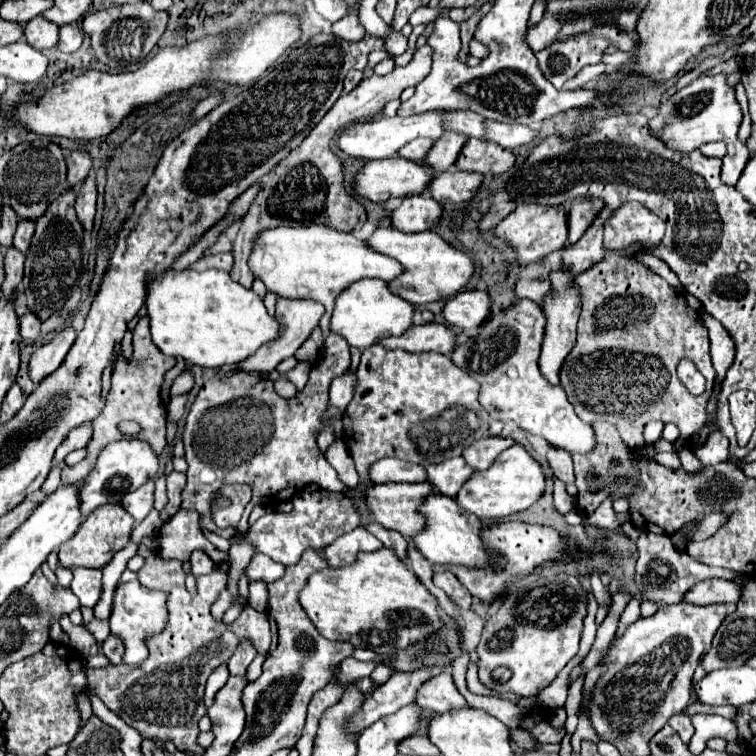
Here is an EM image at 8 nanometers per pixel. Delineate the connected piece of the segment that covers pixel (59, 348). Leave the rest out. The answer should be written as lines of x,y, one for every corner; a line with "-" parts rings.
68,326
62,332
58,332
50,342
34,350
30,360
30,378
34,380
34,384
38,384
40,378
52,374
64,362
74,340
76,340
76,330

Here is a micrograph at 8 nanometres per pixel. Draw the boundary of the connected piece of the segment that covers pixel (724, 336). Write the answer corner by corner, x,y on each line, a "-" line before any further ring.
702,312
704,326
710,332
710,346
712,346
712,364
716,370
716,382
720,384
726,376
726,370
734,362
734,342
730,334
724,330
724,326
714,320
708,312

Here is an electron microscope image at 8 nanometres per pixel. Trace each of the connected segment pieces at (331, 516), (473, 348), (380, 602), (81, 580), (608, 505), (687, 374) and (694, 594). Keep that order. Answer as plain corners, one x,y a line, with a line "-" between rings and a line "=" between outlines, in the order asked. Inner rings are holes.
300,490
300,494
292,498
292,502
292,512
268,512
256,524
252,524
246,534
246,538
256,546
256,552
270,556
274,562
280,562
284,566
298,564
306,550
312,548
320,552
336,538
358,528
358,510
354,502
340,492
=
520,300
516,306
508,310
506,316
492,314
488,318
488,324
480,328
480,334
476,338
470,338
466,342
458,342
456,350
452,352
452,362
466,370
474,380
480,384
480,404
494,420
514,420
522,430
542,436
550,446
558,450
566,450
568,454
588,454
596,448
596,434
590,424
584,424
572,404
568,402
564,390
560,386
552,386
538,370
538,356
540,346
544,338
546,328
546,316
544,308
532,300
=
392,548
364,552
352,566
312,574
300,592
300,604
324,638
350,642
354,648
368,648
376,654
392,656
442,630
438,600
=
84,568
74,570
74,580
70,584
70,590
78,596
82,606
88,608
96,606
100,598
100,578
102,570
84,570
=
608,497
592,513
592,515
586,517
584,521
588,524
596,525
598,527
615,532
622,525
622,523
618,521
615,511
612,507
612,503
612,498
=
680,360
678,364
678,378
682,384
692,392
692,394
702,394
704,392
704,376
696,370
696,366
690,360
=
708,578
704,582
698,582
688,594
686,602
704,606
704,604
716,604
716,602
738,602
742,596
742,586
738,586
732,580
724,578

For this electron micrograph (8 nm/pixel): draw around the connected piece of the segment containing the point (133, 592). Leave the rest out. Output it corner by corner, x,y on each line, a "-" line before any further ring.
138,580
132,582
118,582
112,602
112,614
110,614
110,630
122,638
124,642
124,664
140,666
148,658
148,648
144,644
148,634
156,634
166,624
166,598
162,592
150,590
142,586

